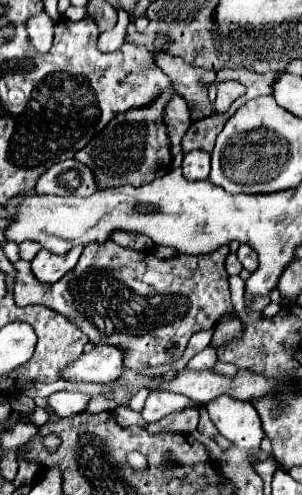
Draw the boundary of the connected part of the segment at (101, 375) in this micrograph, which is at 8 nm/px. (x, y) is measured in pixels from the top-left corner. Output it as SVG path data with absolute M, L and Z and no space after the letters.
M94 346L90 352L84 352L78 360L68 364L60 378L66 382L98 382L110 384L124 370L122 352L114 346Z

